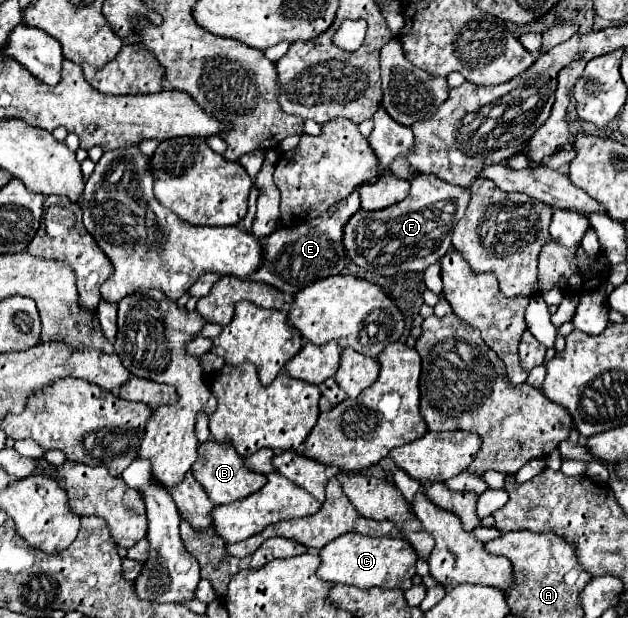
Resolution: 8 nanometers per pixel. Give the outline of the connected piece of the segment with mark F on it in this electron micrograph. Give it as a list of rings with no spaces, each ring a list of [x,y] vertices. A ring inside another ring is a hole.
[[[417,174],[411,180],[411,194],[387,208],[365,212],[359,210],[345,226],[345,250],[353,264],[371,270],[381,276],[393,276],[399,270],[419,270],[439,262],[451,248],[451,234],[457,222],[465,216],[471,190],[463,186],[451,186],[435,176]]]

